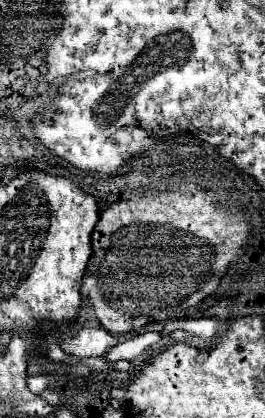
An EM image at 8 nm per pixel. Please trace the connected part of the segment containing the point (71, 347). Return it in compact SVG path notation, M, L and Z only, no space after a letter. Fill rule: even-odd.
M84 327L78 335L63 333L60 337L63 351L76 357L102 357L118 341L102 327Z

